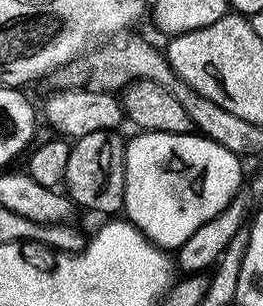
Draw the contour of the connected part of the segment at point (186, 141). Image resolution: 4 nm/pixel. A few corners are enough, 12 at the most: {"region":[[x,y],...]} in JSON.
{"region":[[198,133],[125,143],[126,218],[178,249],[240,194],[240,156]]}

